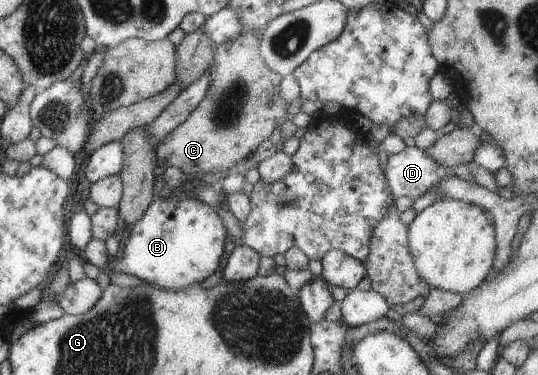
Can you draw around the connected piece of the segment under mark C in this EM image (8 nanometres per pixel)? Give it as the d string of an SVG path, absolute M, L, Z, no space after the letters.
M258 27L253 31L248 31L247 33L240 33L238 36L230 39L228 42L220 43L214 47L213 61L211 62L211 69L209 70L209 83L207 89L205 90L205 96L200 99L200 102L196 105L196 108L181 122L173 128L158 144L154 150L154 160L156 165L165 168L166 166L174 166L178 168L180 172L184 174L195 175L195 172L213 172L219 176L222 176L224 170L228 170L236 164L236 162L242 160L249 156L250 153L263 141L268 139L270 134L274 132L275 128L280 127L283 122L290 120L290 116L286 109L288 104L286 104L280 95L278 95L278 83L282 80L282 77L273 70L268 68L268 65L263 61L262 55L259 51L259 42L261 34L263 33L264 27Z

